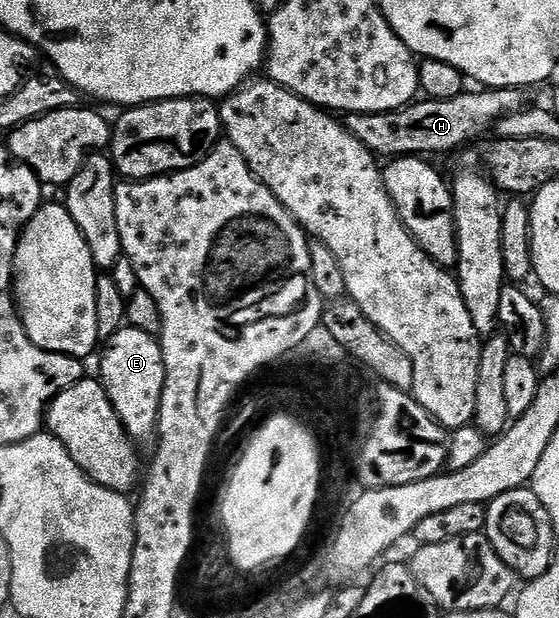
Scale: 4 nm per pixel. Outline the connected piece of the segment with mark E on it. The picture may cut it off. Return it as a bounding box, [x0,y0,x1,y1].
[97,326,166,442]

